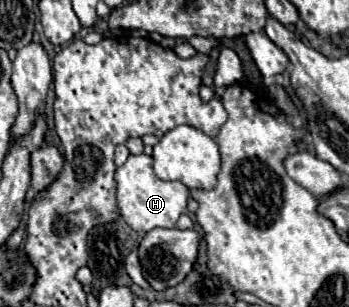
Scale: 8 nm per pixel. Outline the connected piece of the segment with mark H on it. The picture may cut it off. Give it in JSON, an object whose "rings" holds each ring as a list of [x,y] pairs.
{"rings":[[[145,153],[131,155],[125,161],[125,165],[121,165],[115,171],[115,181],[117,181],[117,205],[121,211],[121,217],[139,235],[157,227],[171,229],[175,227],[177,219],[187,211],[189,189],[181,181],[159,179],[153,171],[153,159]]]}

